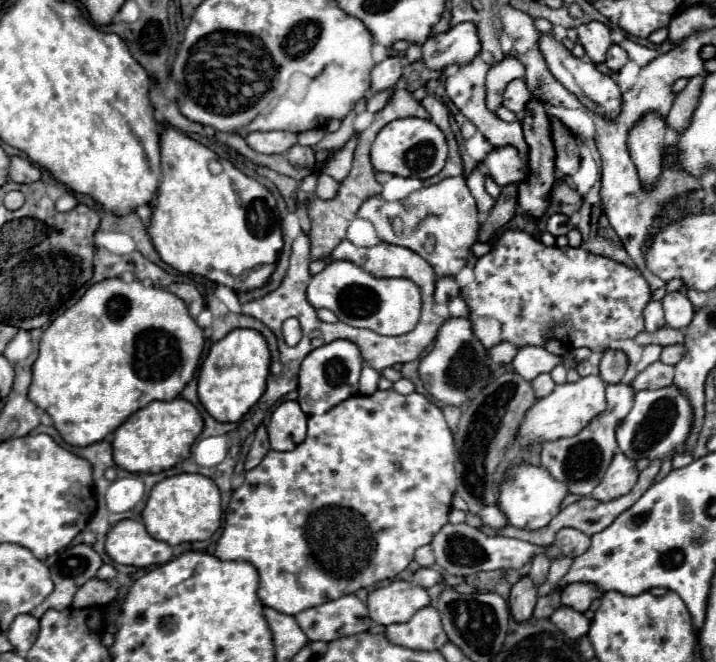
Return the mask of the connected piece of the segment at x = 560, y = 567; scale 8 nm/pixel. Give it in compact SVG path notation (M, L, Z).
M560 555L556 561L552 561L550 571L548 571L548 577L546 577L544 585L538 587L538 593L540 593L540 595L552 593L552 589L560 583L560 579L562 579L562 577L566 575L566 571L570 569L570 563L572 563L572 559L566 559L564 555Z

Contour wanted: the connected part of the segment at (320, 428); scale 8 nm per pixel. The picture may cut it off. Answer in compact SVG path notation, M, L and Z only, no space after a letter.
M394 389L376 391L372 395L354 395L324 415L312 415L307 423L307 437L294 451L288 453L268 451L256 469L244 473L244 483L232 493L230 505L224 514L224 528L216 543L214 555L222 561L228 559L250 561L260 573L260 589L258 589L260 601L266 607L272 607L286 615L296 615L304 609L322 605L326 601L334 601L342 595L356 593L362 587L370 587L378 581L392 579L410 565L410 561L414 559L414 551L422 545L428 545L432 537L448 523L448 513L452 509L452 495L456 491L454 461L456 461L454 439L444 419L444 413L434 401L428 401L426 395L420 393L400 395Z

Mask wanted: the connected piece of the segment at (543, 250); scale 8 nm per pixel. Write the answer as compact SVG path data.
M506 231L492 251L478 259L474 267L476 279L460 289L460 297L470 307L474 335L486 349L500 341L510 341L516 347L544 345L548 339L558 339L568 347L588 347L602 351L608 339L628 339L644 331L642 311L650 301L650 287L638 269L630 269L608 257L592 255L582 247L546 247L522 231Z

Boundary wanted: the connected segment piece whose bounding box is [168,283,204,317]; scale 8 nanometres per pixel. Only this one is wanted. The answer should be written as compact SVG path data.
M172 283L168 289L174 295L178 295L180 299L186 301L192 317L198 317L198 313L204 309L204 297L202 297L202 293L194 285L190 285L190 283Z

